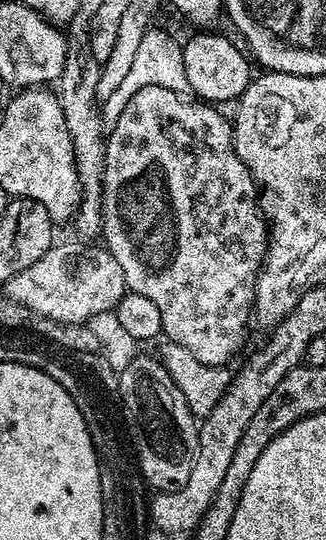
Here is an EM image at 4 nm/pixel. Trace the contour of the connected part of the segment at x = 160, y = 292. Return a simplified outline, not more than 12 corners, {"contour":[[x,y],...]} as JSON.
{"contour":[[149,85],[103,246],[167,342],[231,364],[270,242],[229,116]]}

